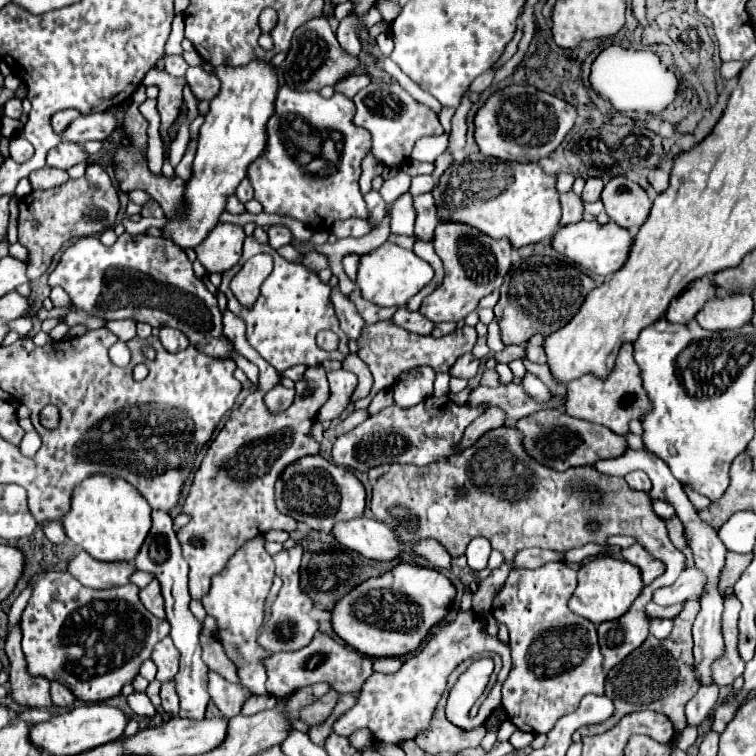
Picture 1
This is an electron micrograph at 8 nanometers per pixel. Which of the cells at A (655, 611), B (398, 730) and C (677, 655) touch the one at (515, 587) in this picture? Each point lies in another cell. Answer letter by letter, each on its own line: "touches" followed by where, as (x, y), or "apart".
A: apart
B: touches (507, 674)
C: touches (604, 683)

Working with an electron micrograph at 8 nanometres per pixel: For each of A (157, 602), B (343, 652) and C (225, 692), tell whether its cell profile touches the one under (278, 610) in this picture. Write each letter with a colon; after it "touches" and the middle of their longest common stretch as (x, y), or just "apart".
A: apart
B: touches (296, 649)
C: apart

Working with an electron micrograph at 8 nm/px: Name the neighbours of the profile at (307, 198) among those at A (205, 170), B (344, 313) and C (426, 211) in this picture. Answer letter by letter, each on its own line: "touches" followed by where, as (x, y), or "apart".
A: touches (266, 133)
B: apart
C: apart

